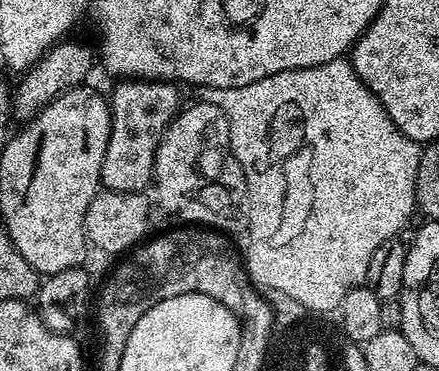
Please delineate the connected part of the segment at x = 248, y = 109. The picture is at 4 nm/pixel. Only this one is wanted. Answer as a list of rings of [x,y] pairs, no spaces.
[[[341,58],[331,60],[322,66],[310,66],[302,70],[282,70],[278,74],[270,74],[270,78],[258,78],[258,82],[250,82],[250,86],[238,86],[237,88],[200,88],[198,92],[199,99],[206,103],[213,103],[214,106],[222,108],[222,112],[226,114],[229,123],[230,146],[232,148],[233,158],[239,162],[242,170],[245,172],[245,182],[248,184],[248,205],[247,205],[247,223],[246,235],[248,241],[244,244],[244,256],[242,252],[242,264],[246,269],[246,276],[252,284],[259,281],[261,284],[271,284],[272,287],[280,288],[288,295],[296,297],[297,300],[304,301],[304,304],[310,304],[314,308],[333,309],[333,305],[340,305],[342,298],[346,298],[346,294],[350,294],[352,288],[359,288],[367,281],[368,271],[370,270],[370,258],[374,258],[374,250],[378,250],[378,246],[382,246],[382,242],[397,239],[401,235],[400,231],[408,224],[408,219],[414,216],[416,212],[416,179],[418,178],[418,158],[420,157],[421,145],[415,140],[406,138],[406,134],[402,134],[402,130],[398,130],[398,126],[394,126],[394,122],[390,118],[390,114],[386,114],[386,110],[382,106],[382,102],[378,102],[378,98],[371,90],[362,82],[362,78],[358,78],[358,74],[354,70],[351,59]]]

